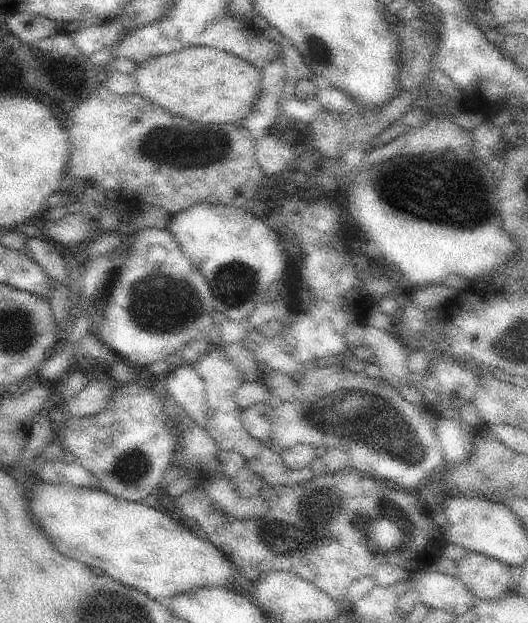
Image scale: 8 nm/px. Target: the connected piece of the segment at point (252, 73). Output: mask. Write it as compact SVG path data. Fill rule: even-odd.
M188 46L179 52L157 56L138 66L132 74L137 81L138 93L169 114L181 118L189 118L205 124L235 123L241 125L243 120L253 112L257 98L261 96L262 70L253 64L225 50L206 46Z

